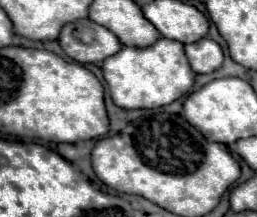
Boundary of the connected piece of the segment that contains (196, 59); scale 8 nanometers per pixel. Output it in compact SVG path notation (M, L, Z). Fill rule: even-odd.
M202 38L198 42L184 46L188 62L196 74L208 74L222 66L222 48L212 38Z

